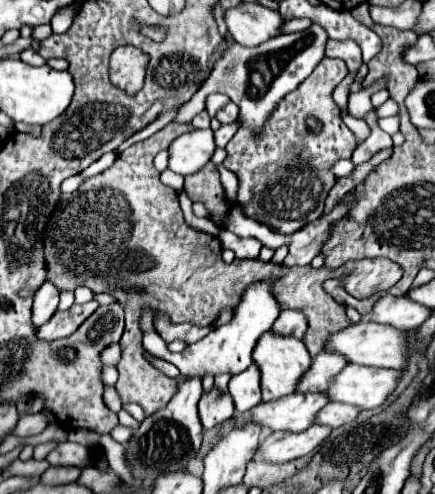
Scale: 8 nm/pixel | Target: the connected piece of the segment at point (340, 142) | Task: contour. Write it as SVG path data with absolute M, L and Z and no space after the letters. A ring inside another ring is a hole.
M324 57L308 79L304 79L296 91L288 93L284 103L276 109L276 115L268 121L268 127L256 139L248 131L238 131L226 145L224 167L234 171L240 187L236 203L244 215L270 227L278 233L292 233L318 219L324 211L324 199L332 189L336 177L328 171L340 157L350 157L358 141L354 133L340 119L338 107L332 101L334 87L348 75L342 59ZM316 117L322 123L320 133L312 133L306 127L306 119Z

